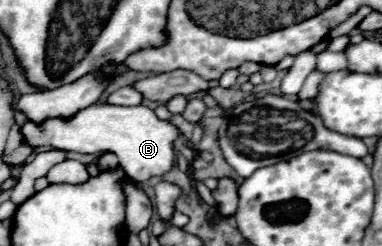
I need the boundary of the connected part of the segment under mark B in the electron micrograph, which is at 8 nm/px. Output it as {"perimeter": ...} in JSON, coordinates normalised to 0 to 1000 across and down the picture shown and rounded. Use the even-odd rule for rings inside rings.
{"perimeter":[[[236,427],[215,451],[204,451],[183,492],[162,484],[126,484],[115,508],[94,508],[84,492],[68,492],[58,516],[58,541],[68,557],[68,581],[94,589],[136,589],[162,614],[199,614],[199,622],[304,622],[314,679],[325,703],[356,736],[387,736],[393,720],[424,720],[435,711],[455,663],[455,573],[471,549],[471,524],[445,500],[408,476],[408,459],[382,427],[356,435],[309,435],[309,427]]]}

